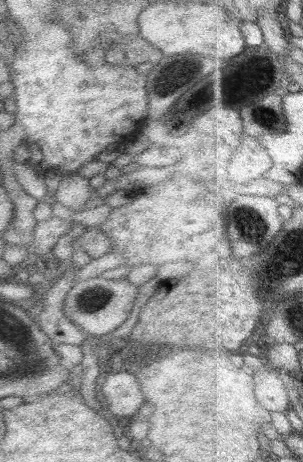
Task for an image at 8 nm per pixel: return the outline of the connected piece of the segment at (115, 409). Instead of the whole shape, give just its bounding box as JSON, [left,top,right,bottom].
[97,370,145,420]

